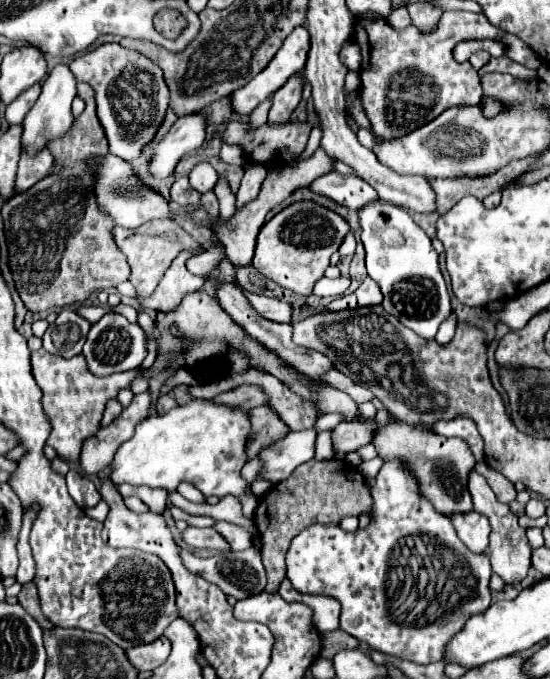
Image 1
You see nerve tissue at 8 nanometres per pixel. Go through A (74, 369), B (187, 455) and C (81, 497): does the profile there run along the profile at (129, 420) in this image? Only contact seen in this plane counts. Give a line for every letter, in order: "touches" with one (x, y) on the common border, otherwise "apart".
A: touches (82, 444)
B: touches (127, 439)
C: touches (84, 472)

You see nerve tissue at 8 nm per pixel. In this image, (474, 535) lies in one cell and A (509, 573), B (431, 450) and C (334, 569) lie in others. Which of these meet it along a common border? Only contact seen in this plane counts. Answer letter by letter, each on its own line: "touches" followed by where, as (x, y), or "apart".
A: touches (489, 524)
B: touches (461, 514)
C: touches (461, 540)

